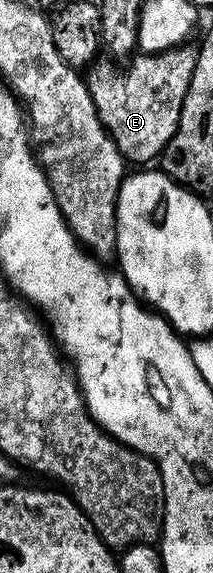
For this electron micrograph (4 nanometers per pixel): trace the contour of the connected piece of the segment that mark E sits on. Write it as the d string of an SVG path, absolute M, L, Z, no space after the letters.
M172 49L162 55L136 54L126 64L124 75L119 75L115 68L118 66L111 61L96 62L86 72L85 84L95 111L128 164L154 164L177 129L181 105L195 64L194 54L183 50L187 49Z

